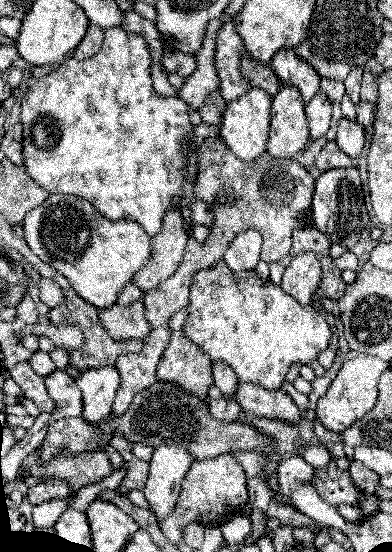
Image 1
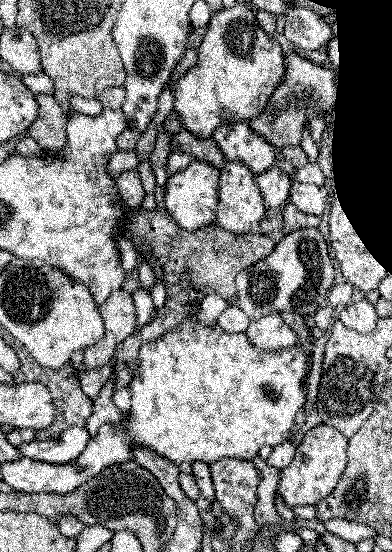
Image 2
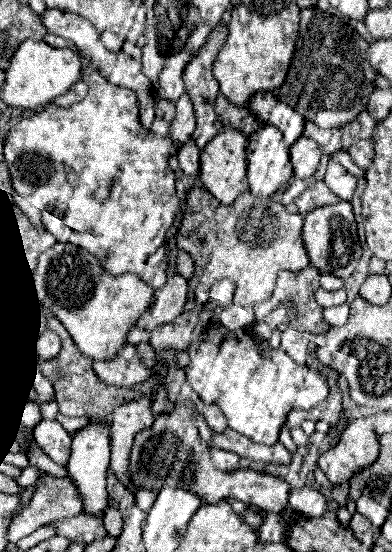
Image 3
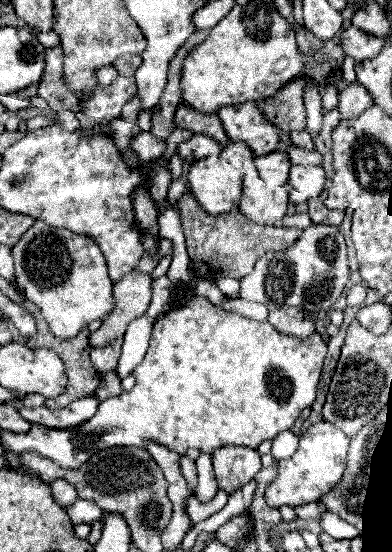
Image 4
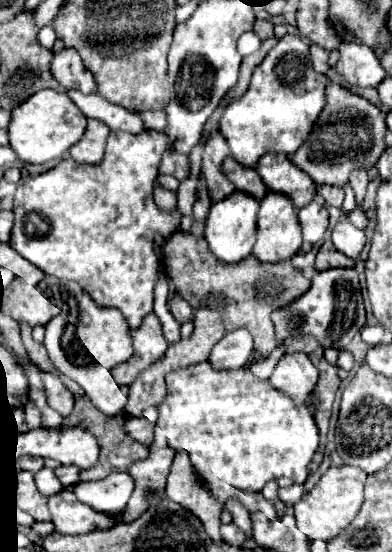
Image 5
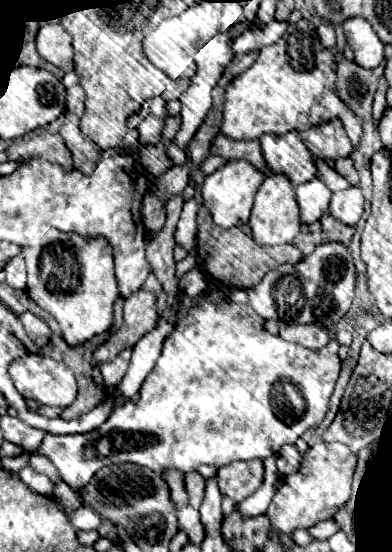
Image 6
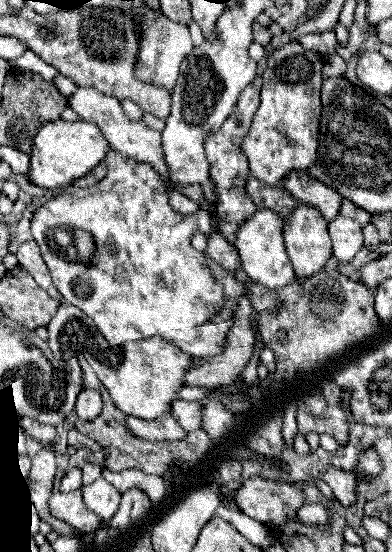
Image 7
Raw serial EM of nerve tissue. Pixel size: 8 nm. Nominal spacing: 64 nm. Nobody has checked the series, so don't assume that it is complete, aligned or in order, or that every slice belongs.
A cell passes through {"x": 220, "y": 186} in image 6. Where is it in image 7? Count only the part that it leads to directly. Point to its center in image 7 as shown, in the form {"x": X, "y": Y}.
{"x": 266, "y": 261}

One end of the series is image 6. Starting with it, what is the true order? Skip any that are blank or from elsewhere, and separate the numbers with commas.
6, 4, 2, 5, 1, 3, 7

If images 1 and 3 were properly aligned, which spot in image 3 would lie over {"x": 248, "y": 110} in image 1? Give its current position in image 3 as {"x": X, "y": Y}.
{"x": 221, "y": 151}

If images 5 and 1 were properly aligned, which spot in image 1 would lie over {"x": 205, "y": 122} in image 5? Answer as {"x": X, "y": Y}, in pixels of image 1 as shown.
{"x": 211, "y": 21}

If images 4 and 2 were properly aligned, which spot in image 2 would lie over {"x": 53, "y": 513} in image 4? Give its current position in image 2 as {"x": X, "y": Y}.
{"x": 59, "y": 544}

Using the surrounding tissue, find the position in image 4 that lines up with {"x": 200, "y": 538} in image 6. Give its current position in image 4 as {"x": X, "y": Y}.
{"x": 196, "y": 523}

